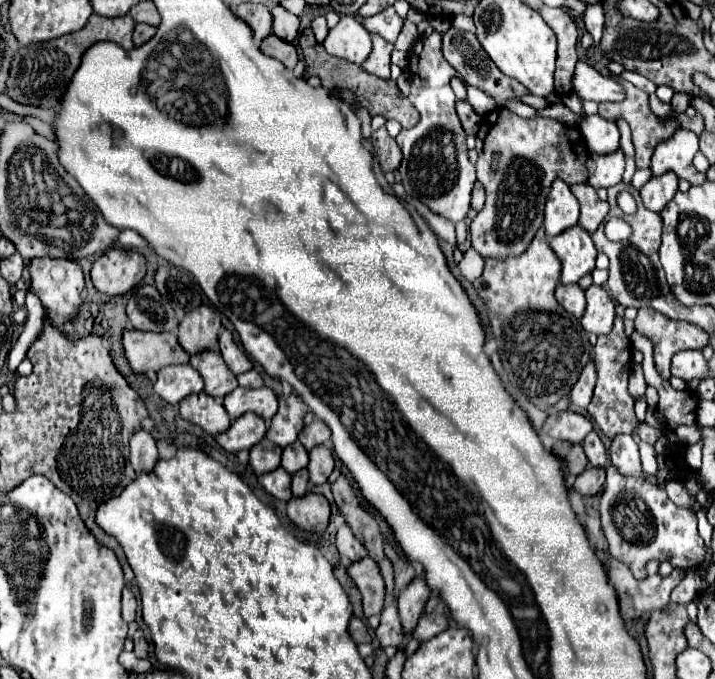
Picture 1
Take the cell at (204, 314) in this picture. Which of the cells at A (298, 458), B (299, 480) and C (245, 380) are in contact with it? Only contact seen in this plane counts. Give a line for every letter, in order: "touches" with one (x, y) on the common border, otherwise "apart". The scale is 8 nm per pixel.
A: apart
B: apart
C: apart

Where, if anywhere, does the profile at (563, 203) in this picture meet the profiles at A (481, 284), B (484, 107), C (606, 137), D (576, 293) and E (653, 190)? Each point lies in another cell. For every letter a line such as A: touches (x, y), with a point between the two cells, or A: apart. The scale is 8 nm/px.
A: touches (545, 231)
B: apart
C: apart
D: apart
E: apart

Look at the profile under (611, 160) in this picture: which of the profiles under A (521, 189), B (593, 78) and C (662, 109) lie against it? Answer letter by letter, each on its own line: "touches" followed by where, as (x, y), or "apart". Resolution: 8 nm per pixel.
A: touches (586, 167)
B: apart
C: apart

